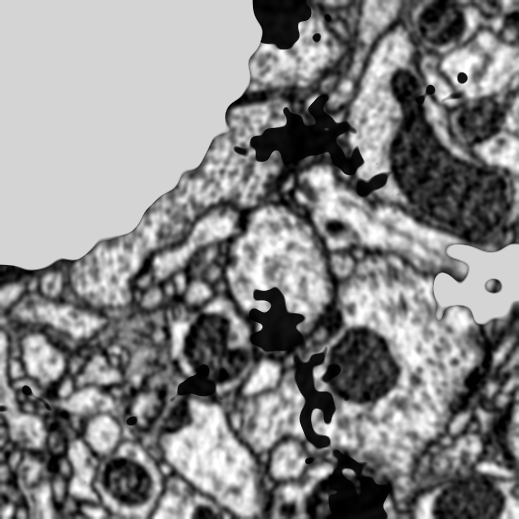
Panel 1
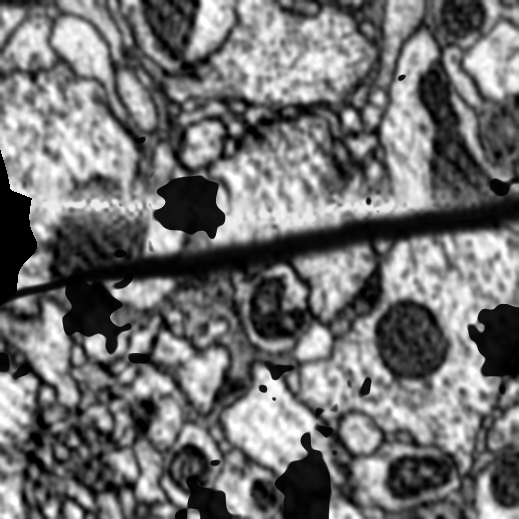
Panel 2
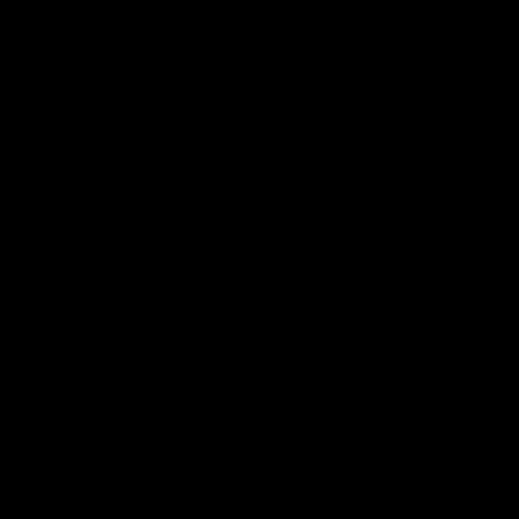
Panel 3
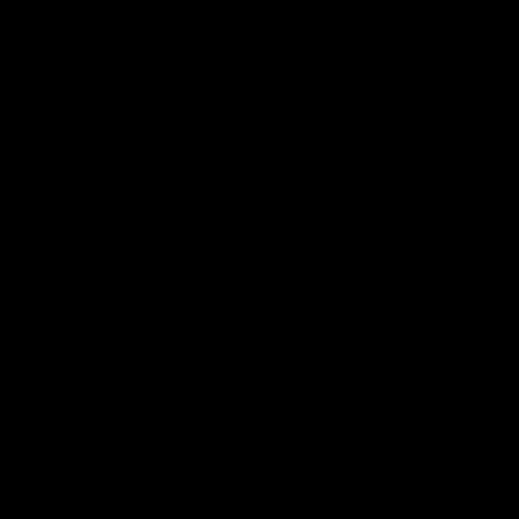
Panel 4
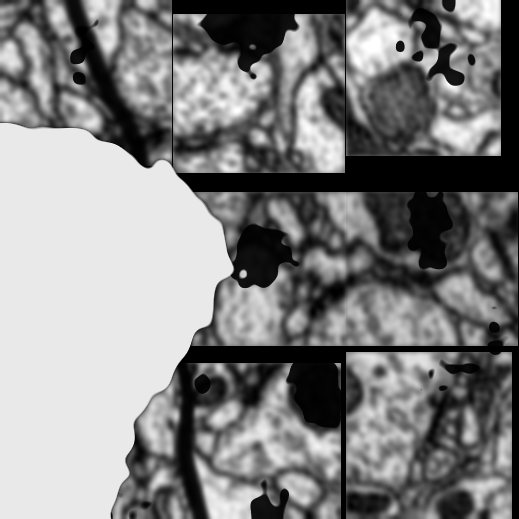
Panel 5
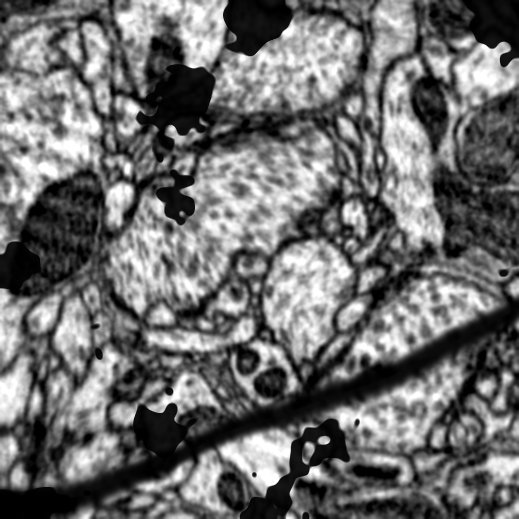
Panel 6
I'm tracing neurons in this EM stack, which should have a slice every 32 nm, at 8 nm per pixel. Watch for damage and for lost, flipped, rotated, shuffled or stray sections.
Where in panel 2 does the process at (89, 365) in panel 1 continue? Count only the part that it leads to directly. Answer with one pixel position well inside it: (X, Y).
(200, 376)

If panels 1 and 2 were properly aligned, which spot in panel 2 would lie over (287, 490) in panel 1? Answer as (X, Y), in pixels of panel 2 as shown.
(359, 463)

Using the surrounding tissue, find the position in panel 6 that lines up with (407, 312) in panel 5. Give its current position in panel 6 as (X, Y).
(473, 304)

